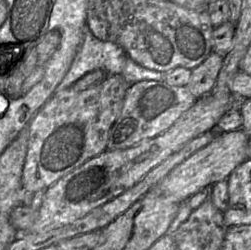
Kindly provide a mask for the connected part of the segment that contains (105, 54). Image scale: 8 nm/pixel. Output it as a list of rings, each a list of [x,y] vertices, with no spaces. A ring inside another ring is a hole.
[[[86,24],[82,44],[54,93],[72,86],[75,81],[94,70],[102,70],[107,76],[121,74],[128,58],[121,46],[97,38]]]

